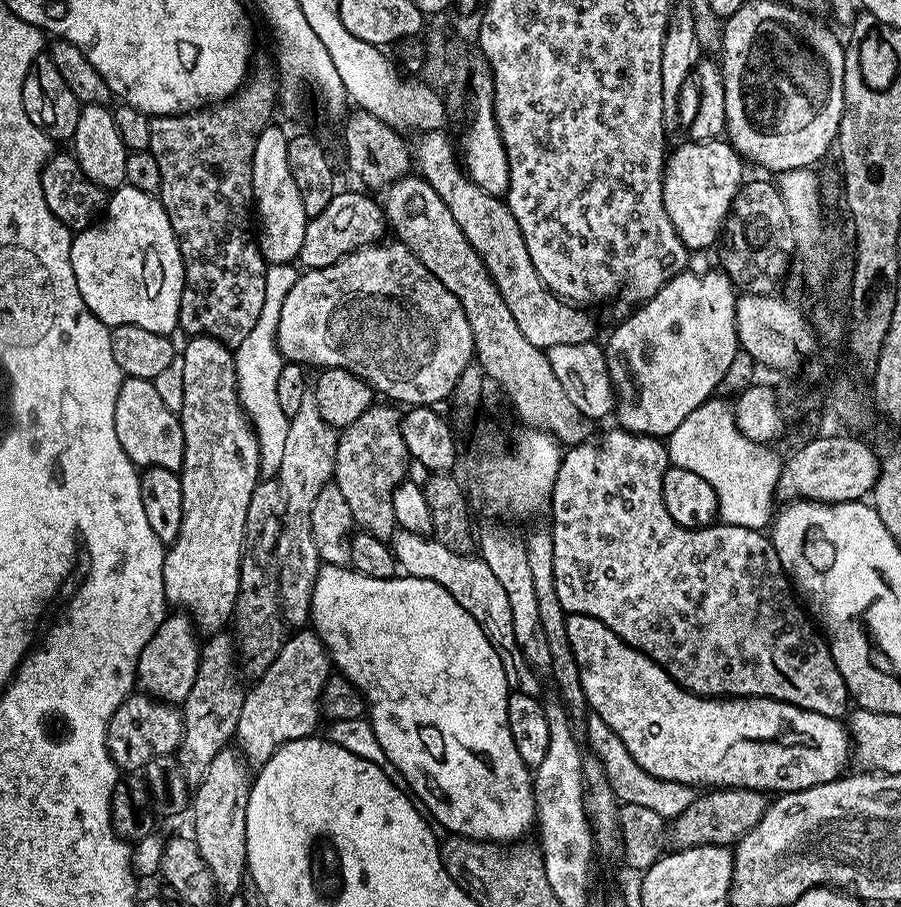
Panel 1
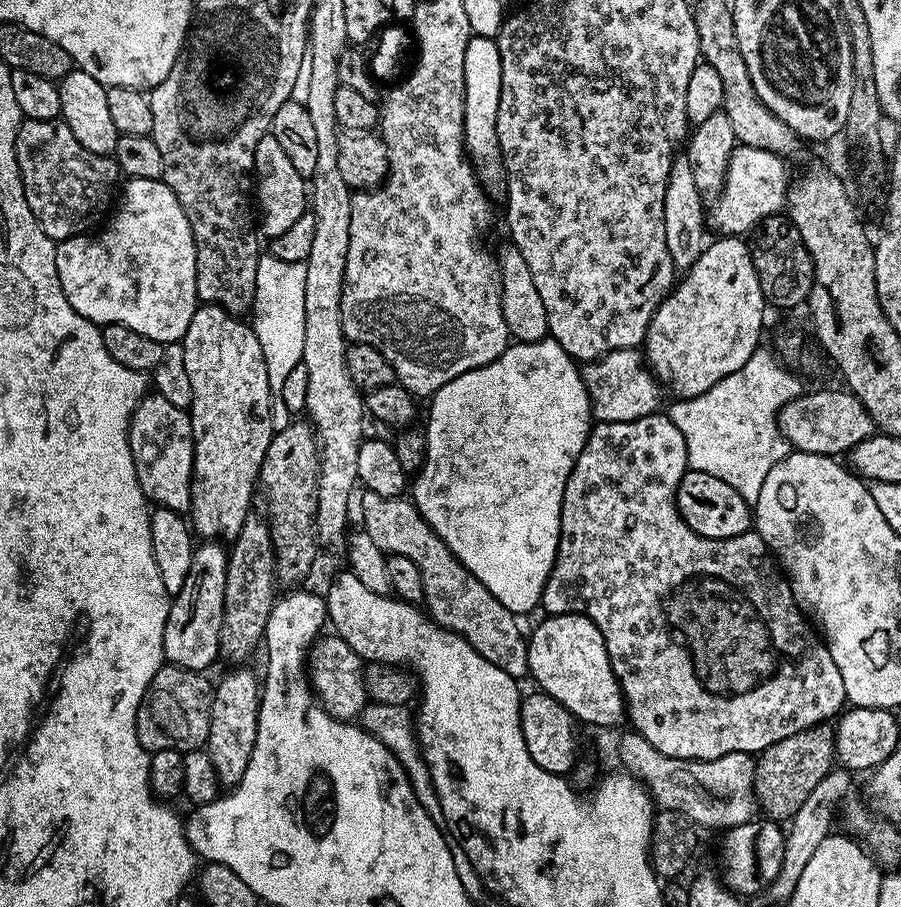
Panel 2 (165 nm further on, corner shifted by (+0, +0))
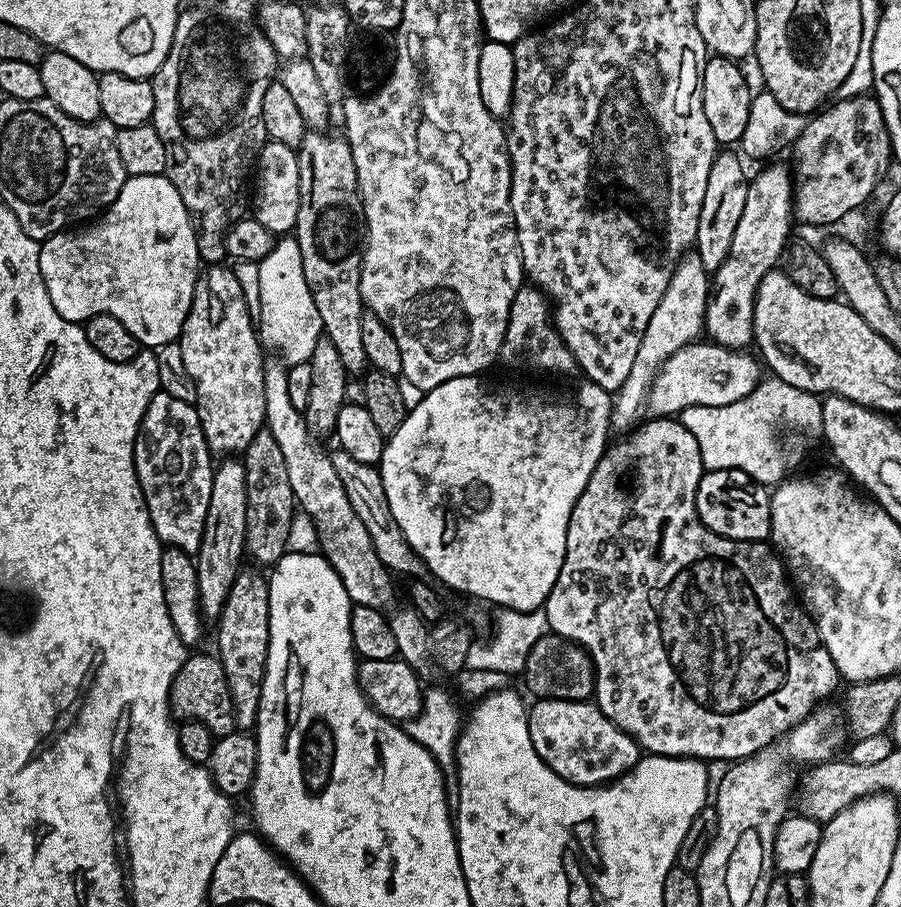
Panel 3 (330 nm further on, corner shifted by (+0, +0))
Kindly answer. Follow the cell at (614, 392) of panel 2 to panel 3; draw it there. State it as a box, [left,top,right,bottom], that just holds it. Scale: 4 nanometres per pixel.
[647,342,762,418]

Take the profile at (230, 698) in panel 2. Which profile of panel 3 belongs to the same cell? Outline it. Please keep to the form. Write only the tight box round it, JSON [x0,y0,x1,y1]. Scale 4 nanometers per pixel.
[214,570,270,730]

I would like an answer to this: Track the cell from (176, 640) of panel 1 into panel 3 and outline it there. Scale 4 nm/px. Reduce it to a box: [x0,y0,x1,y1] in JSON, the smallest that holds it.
[194,458,246,622]

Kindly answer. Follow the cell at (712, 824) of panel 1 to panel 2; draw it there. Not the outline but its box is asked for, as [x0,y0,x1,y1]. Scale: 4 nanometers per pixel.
[756,723,836,821]

